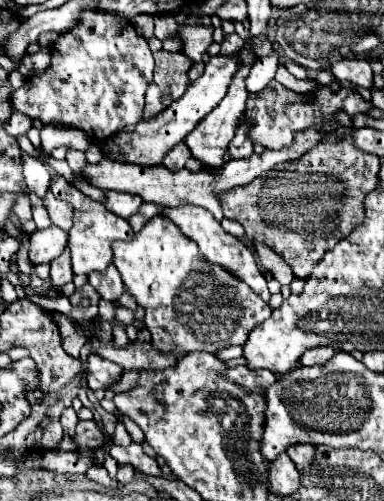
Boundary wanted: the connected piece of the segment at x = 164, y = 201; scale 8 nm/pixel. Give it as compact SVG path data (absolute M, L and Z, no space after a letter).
M332 124L322 126L320 130L304 130L304 134L296 134L296 142L292 146L284 146L280 150L266 150L262 156L252 154L250 158L244 160L230 160L224 164L224 168L210 172L208 168L202 168L200 172L190 172L186 168L172 172L168 168L160 166L152 166L152 170L144 170L144 166L122 166L118 162L108 162L106 158L92 166L88 164L86 168L86 176L90 178L90 182L102 190L128 190L132 194L140 194L144 198L144 202L152 202L158 206L186 206L186 204L194 204L194 206L202 206L206 210L210 210L214 214L214 218L220 222L224 218L222 214L222 206L220 206L220 194L248 184L254 178L266 174L270 168L274 168L280 162L286 160L296 160L302 154L306 154L312 146L316 146L316 142L320 142L322 138L322 130L332 130Z

